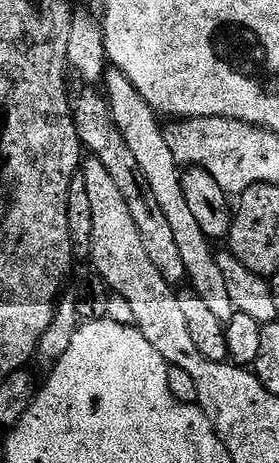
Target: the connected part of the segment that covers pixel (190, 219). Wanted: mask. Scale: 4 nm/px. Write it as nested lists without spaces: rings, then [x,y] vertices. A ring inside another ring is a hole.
[[[117,69],[107,70],[104,76],[104,94],[110,103],[112,117],[116,121],[116,129],[120,129],[124,141],[128,144],[128,150],[136,156],[136,161],[148,180],[152,194],[156,202],[160,204],[160,210],[164,212],[166,220],[170,224],[176,245],[180,248],[180,254],[184,261],[184,269],[189,286],[198,296],[198,299],[208,305],[215,317],[222,323],[226,323],[233,317],[235,309],[232,305],[232,297],[228,297],[228,288],[224,282],[224,276],[220,273],[220,265],[212,241],[200,229],[196,216],[188,209],[188,200],[184,198],[184,185],[182,184],[183,168],[172,157],[172,149],[168,149],[168,141],[164,141],[164,127],[160,122],[158,112],[140,97],[136,85],[124,77],[124,73]]]

